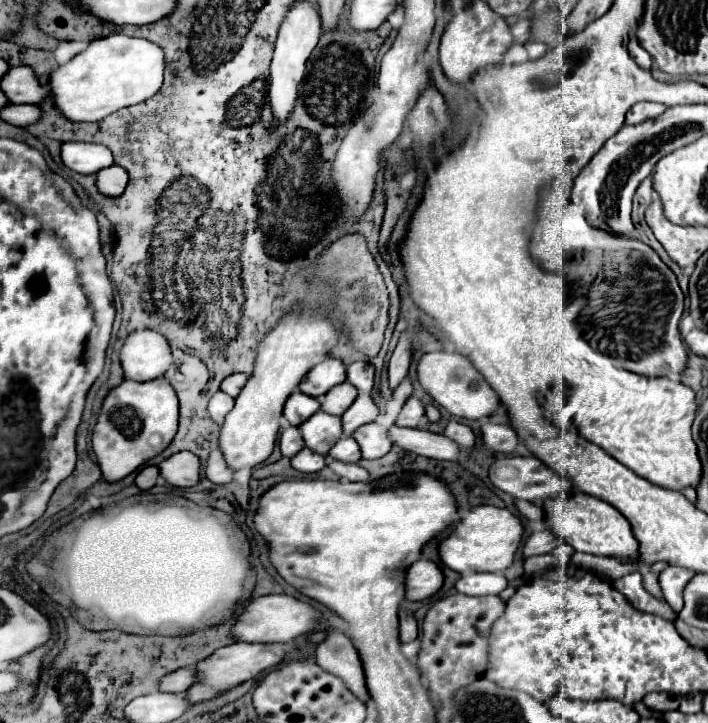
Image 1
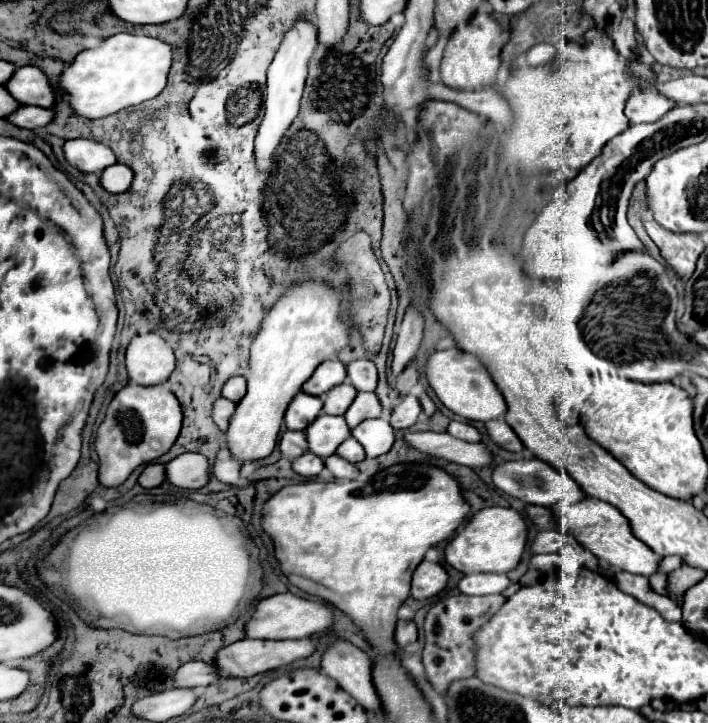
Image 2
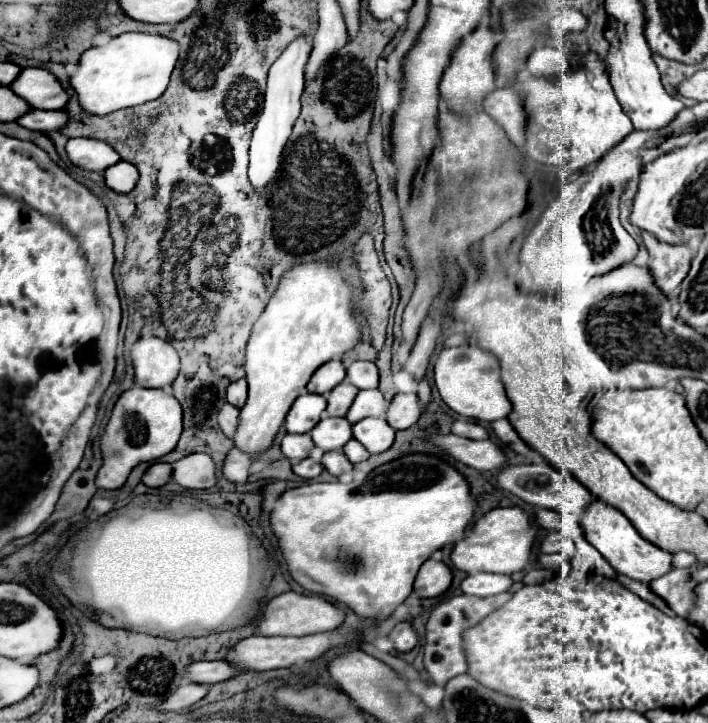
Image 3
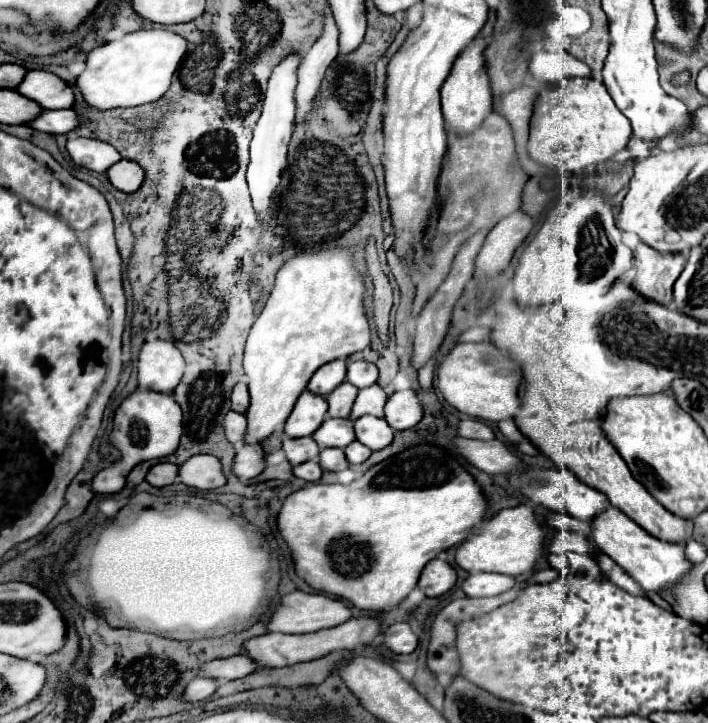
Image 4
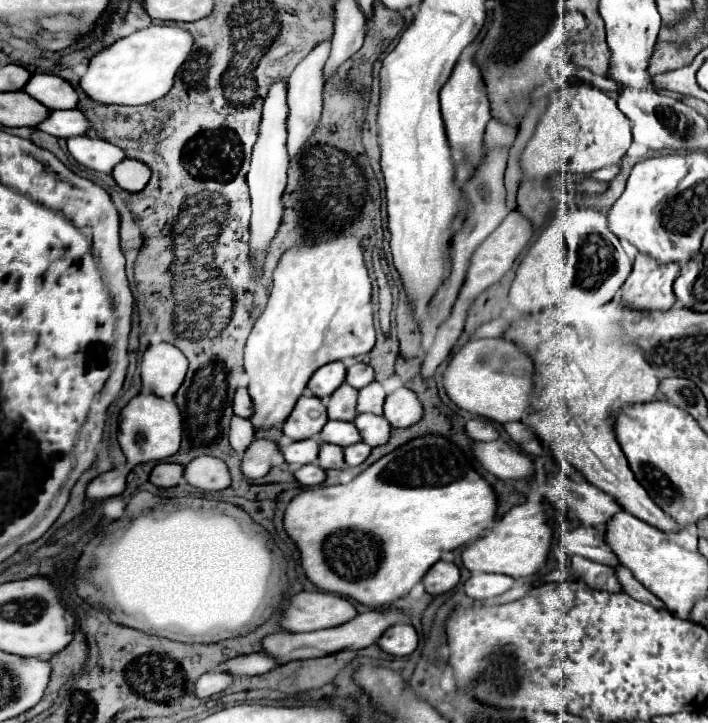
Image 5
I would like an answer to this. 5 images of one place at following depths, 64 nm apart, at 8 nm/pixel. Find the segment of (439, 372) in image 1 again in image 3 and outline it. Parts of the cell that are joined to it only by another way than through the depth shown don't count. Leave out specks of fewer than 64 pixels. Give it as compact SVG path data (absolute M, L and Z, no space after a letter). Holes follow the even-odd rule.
M458 346L458 348L444 348L434 362L434 384L438 388L440 398L458 414L474 420L494 422L506 418L512 410L510 400L506 398L504 384L500 380L500 366L498 360L480 348L472 346Z

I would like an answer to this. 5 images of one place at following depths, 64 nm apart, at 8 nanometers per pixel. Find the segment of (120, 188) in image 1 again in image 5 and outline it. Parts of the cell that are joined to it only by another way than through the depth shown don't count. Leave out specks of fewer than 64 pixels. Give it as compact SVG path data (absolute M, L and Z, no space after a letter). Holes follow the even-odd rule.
M126 158L126 160L122 160L122 164L116 164L116 168L112 170L112 178L126 192L140 192L148 184L150 170L148 170L148 166L144 168L144 164L140 160Z

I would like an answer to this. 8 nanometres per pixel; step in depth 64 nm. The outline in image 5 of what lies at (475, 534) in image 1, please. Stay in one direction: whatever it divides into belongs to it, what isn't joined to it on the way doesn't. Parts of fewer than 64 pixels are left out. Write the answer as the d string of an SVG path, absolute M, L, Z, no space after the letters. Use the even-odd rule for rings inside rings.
M538 500L526 502L530 504L514 508L516 514L514 510L508 510L498 522L494 522L492 530L486 536L476 538L462 550L462 564L470 572L498 572L512 578L524 578L532 576L546 564L554 540L554 530L542 516L542 506L538 504Z

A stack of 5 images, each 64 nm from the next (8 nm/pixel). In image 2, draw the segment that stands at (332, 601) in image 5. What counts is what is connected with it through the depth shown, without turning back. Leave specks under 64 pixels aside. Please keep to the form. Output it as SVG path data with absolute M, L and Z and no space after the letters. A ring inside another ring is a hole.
M284 592L270 598L262 598L254 608L252 618L246 622L244 632L246 638L258 638L258 640L294 640L320 634L328 630L330 624L332 624L332 610L326 608L322 602L298 598L290 592Z

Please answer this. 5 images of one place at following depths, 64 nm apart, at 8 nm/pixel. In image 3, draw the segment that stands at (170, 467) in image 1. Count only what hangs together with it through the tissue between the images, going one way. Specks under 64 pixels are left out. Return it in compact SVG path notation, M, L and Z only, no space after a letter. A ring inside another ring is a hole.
M188 454L172 464L172 480L190 490L212 488L216 484L214 462L208 454Z

